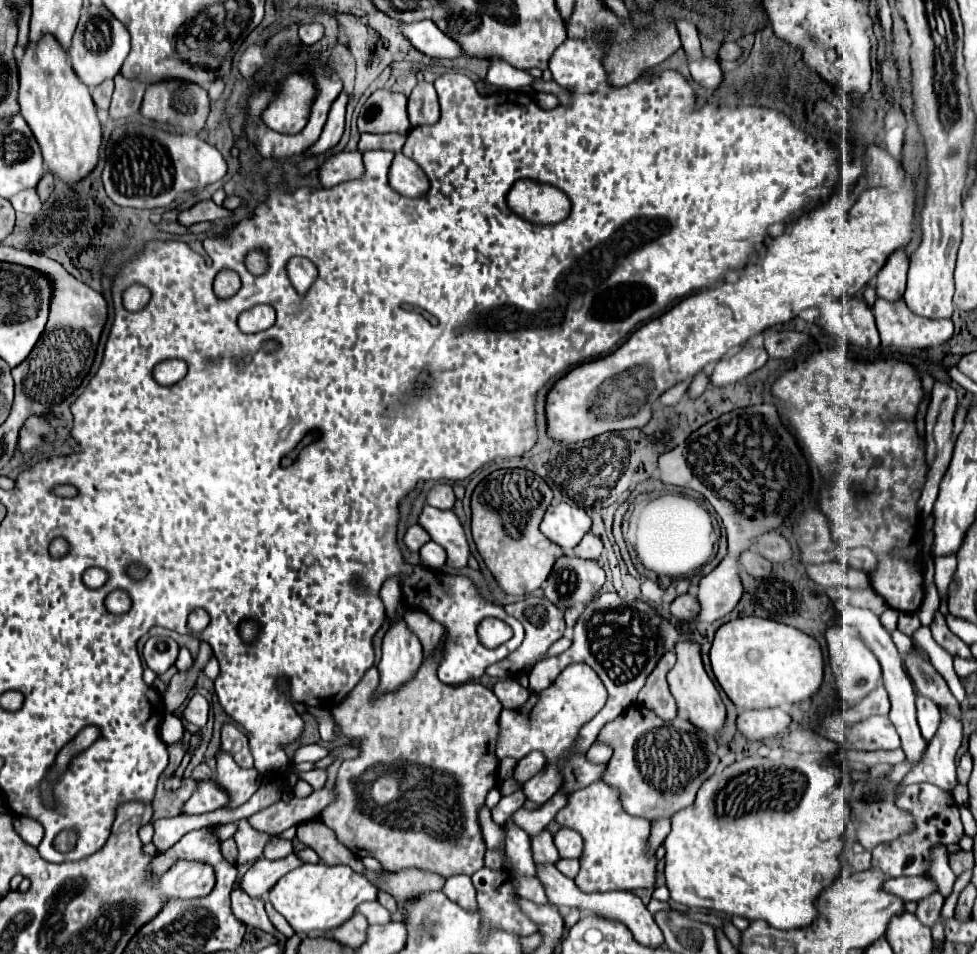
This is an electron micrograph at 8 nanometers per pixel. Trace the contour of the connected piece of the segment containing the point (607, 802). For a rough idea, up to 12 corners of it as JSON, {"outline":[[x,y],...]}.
{"outline":[[598,780],[556,822],[584,840],[582,892],[654,886],[650,822]]}

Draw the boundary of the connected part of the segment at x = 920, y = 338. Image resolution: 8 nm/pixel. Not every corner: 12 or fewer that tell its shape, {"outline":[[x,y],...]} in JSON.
{"outline":[[876,298],[882,346],[928,348],[954,334],[952,320],[914,316],[904,300]]}

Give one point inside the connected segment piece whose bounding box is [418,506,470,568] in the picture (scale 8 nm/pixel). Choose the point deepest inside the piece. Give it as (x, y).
(443, 525)

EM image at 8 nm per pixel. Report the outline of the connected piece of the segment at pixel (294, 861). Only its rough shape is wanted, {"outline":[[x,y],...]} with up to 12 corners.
{"outline":[[296,854],[256,860],[240,888],[262,898],[304,862]]}

